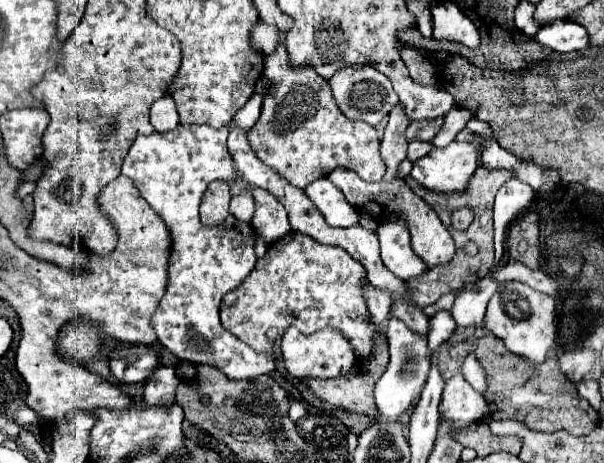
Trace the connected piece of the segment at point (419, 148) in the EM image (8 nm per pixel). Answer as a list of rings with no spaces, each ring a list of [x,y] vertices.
[[[411,142],[411,144],[409,144],[409,154],[407,154],[407,158],[409,158],[411,162],[415,162],[415,160],[423,158],[425,154],[429,154],[431,150],[433,150],[433,146],[429,146],[429,142]]]

